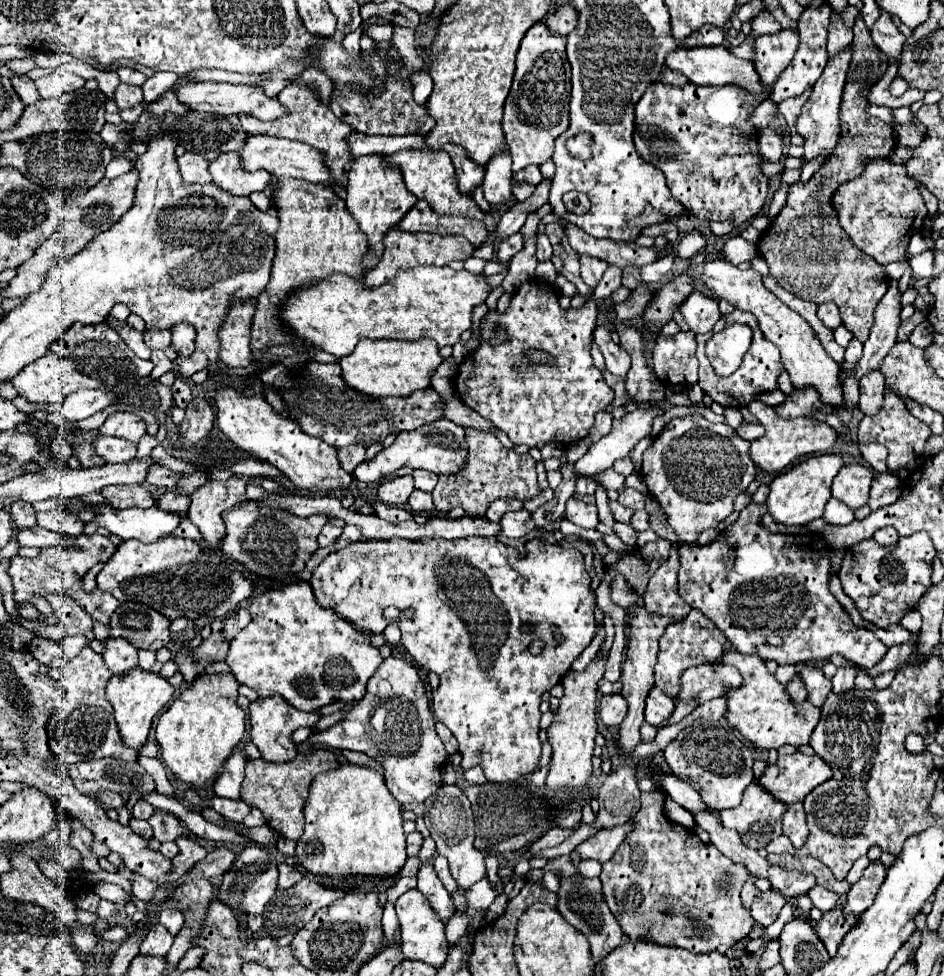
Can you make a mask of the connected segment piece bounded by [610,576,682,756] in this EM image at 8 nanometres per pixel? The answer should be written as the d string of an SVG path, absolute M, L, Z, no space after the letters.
M616 576L612 582L610 582L610 600L620 606L620 608L626 608L628 610L628 646L626 646L626 660L622 664L622 676L620 676L620 682L622 682L622 696L624 700L628 702L628 714L624 718L624 722L620 724L620 730L618 730L618 748L624 756L628 756L636 744L640 742L640 726L644 722L644 706L646 706L646 696L650 692L650 688L654 686L654 678L652 678L652 666L656 664L656 654L658 654L658 638L662 636L664 628L670 626L670 624L676 624L676 622L682 622L682 620L676 620L676 618L670 618L670 616L658 616L658 614L652 614L644 608L644 602L642 598L632 590L632 586L622 578L622 576Z

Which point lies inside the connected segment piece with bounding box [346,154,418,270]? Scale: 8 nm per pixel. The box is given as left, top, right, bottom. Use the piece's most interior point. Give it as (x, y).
(376, 196)

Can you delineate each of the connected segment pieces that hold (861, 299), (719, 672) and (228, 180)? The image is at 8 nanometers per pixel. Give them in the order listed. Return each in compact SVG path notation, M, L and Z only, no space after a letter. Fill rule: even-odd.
M860 16L856 18L852 30L852 62L848 68L848 82L844 86L842 98L840 140L812 180L796 182L790 188L788 202L772 220L768 232L762 234L758 252L768 262L770 274L782 288L814 304L834 302L840 308L844 326L854 334L854 338L866 342L872 328L872 312L888 290L888 276L884 268L874 258L856 248L848 234L840 228L838 214L832 206L830 196L842 182L854 180L864 170L866 160L886 158L894 150L896 140L892 126L866 114L868 100L860 94L864 88L872 86L870 76L882 76L886 72L886 54L876 48L870 38L870 30Z
M700 664L682 674L682 692L678 700L712 700L742 686L740 672L730 664Z
M226 152L212 160L210 174L216 186L236 196L250 196L252 192L262 192L270 182L270 174L264 170L246 172L242 166L242 156L238 152Z

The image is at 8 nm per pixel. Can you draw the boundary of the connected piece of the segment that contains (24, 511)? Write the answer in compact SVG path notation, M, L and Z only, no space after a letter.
M28 502L12 504L12 520L18 524L18 528L32 528L36 524L36 512L32 504Z

